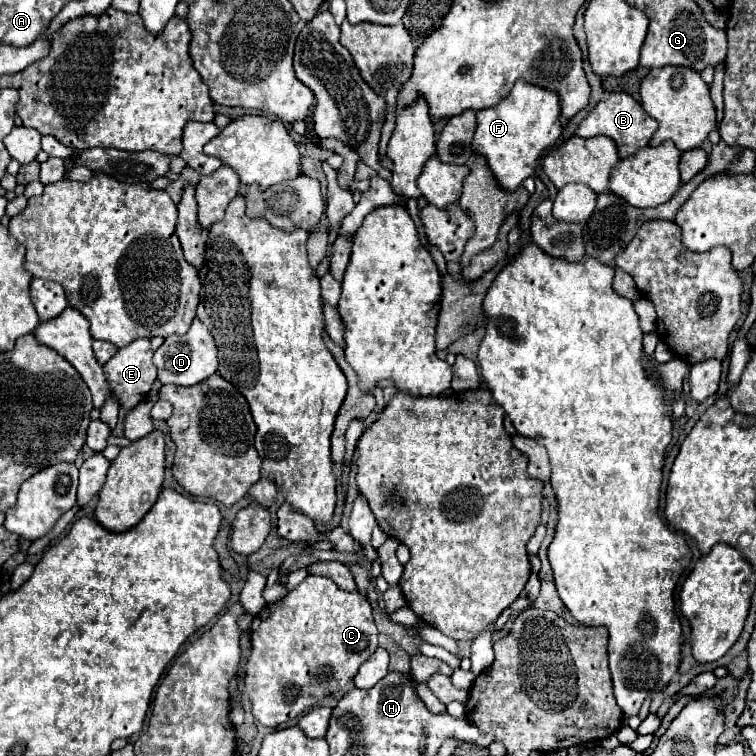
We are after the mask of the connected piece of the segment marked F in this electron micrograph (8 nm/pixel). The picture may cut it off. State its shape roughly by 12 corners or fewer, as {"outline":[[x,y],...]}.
{"outline":[[523,80],[477,112],[473,152],[513,192],[561,138],[555,92]]}

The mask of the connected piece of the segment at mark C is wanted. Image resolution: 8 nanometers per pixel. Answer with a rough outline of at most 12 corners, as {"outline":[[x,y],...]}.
{"outline":[[307,576],[251,624],[263,726],[343,688],[377,650],[369,600]]}

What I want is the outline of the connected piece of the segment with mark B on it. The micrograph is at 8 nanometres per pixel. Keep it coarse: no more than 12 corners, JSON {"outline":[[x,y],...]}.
{"outline":[[609,92],[581,120],[577,136],[609,136],[621,158],[657,130],[639,102]]}

